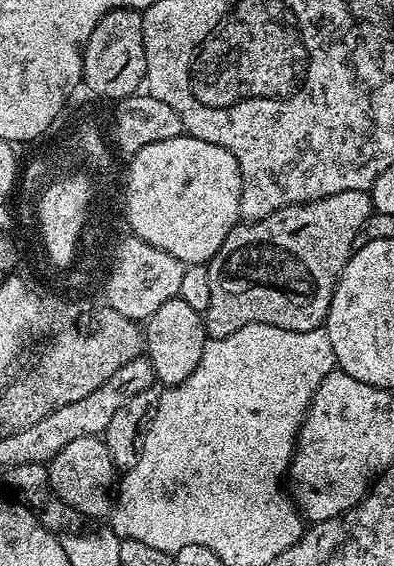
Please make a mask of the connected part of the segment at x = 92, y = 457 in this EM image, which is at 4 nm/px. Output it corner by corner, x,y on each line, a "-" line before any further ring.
101,436
72,439
68,447
50,460
48,468
53,495
67,510
75,509
86,517
102,517
111,512
112,498
116,493
116,466

